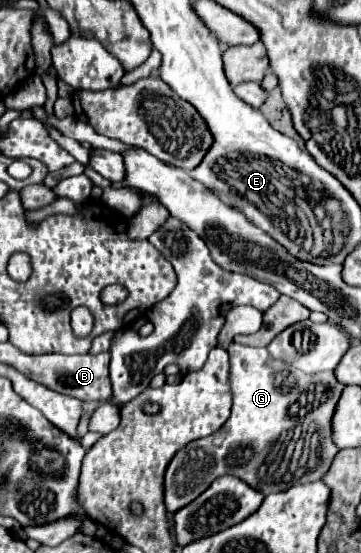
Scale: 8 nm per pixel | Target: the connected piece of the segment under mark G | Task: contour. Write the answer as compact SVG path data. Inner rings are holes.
M234 342L228 346L228 354L232 414L216 434L188 442L172 458L164 476L164 504L168 514L198 498L224 474L240 478L264 496L320 480L338 452L330 438L330 416L344 386L336 382L332 372L310 376L270 358L266 348L250 348ZM256 466L260 466L260 482L256 482Z

